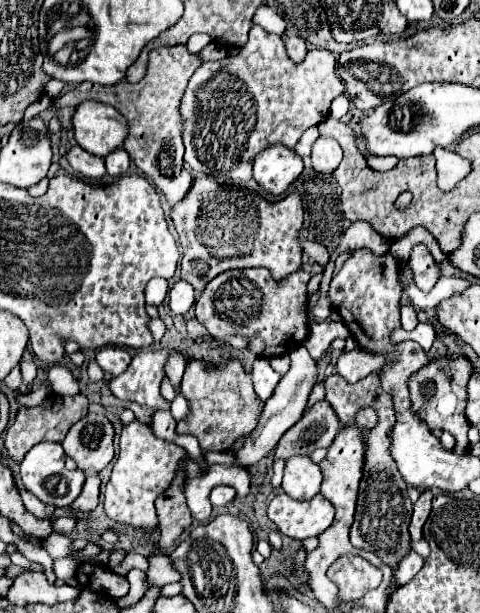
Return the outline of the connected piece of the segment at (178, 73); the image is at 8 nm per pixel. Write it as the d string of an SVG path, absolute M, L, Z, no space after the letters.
M185 46L157 48L149 56L149 68L141 82L119 82L113 86L99 86L93 82L83 82L55 100L55 106L77 106L83 100L99 100L111 104L121 112L129 124L129 136L123 144L137 168L145 172L149 180L163 192L167 202L173 206L181 200L193 182L191 174L183 166L183 140L181 140L181 98L187 88L189 78L201 66L199 54L191 54Z

